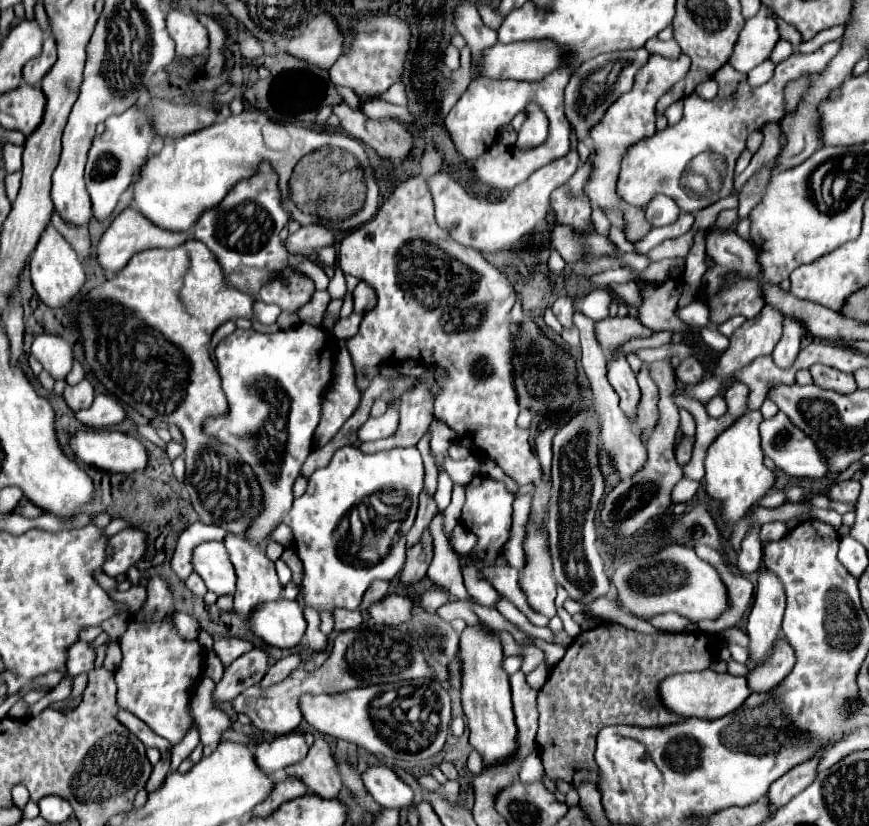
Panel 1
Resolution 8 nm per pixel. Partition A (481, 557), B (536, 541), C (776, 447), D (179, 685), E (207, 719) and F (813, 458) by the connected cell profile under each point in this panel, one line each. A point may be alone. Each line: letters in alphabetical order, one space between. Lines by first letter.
A
B
C F
D
E

